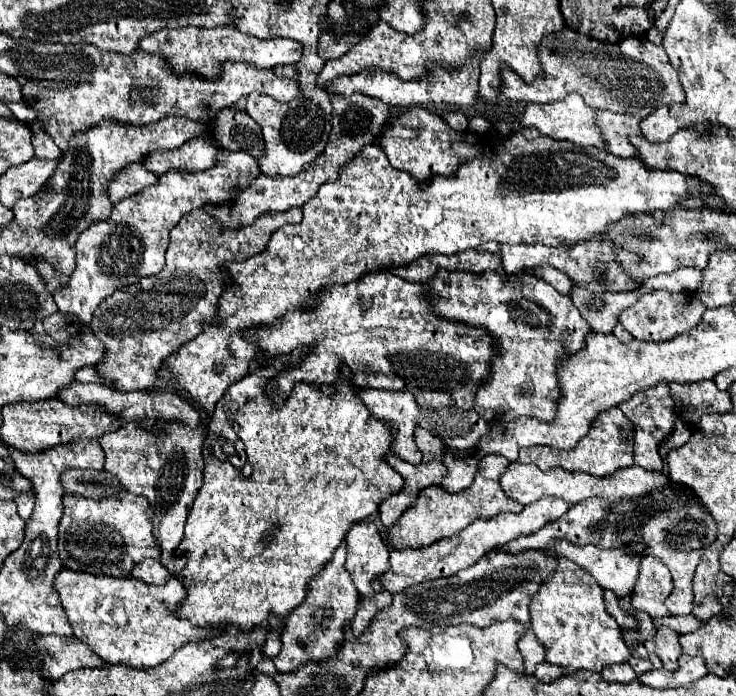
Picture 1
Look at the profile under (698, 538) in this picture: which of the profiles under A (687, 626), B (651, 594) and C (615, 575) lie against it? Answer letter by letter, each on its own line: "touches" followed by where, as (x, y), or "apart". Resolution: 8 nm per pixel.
A: touches (679, 615)
B: touches (671, 578)
C: touches (632, 551)

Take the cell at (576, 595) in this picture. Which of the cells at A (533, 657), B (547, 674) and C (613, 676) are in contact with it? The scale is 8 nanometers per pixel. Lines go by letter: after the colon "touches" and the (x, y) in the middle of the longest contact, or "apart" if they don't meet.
A: touches (539, 642)
B: touches (557, 665)
C: touches (614, 663)

